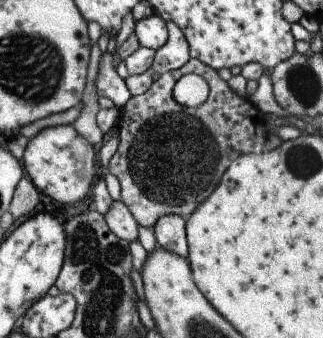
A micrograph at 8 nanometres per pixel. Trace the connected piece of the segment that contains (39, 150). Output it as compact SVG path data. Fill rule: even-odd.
M72 125L47 127L27 141L21 163L36 190L49 195L53 201L67 205L81 201L95 183L96 148L78 135Z

